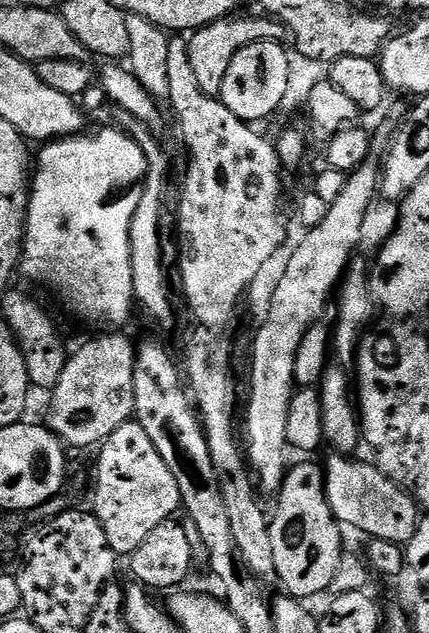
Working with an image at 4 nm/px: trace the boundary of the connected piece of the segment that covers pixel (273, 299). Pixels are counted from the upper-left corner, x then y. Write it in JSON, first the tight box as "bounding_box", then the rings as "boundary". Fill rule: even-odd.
{"bounding_box":[240,159,382,494],"boundary":[[[377,159],[365,160],[356,171],[349,173],[344,190],[340,190],[340,198],[330,204],[328,214],[324,214],[324,222],[320,226],[309,229],[306,237],[294,248],[294,253],[286,260],[282,268],[282,277],[274,284],[274,293],[270,296],[270,305],[266,308],[266,321],[258,328],[254,336],[254,345],[250,348],[250,397],[246,400],[246,413],[240,416],[240,444],[244,449],[248,468],[256,477],[256,484],[270,494],[277,493],[282,486],[282,479],[288,471],[285,452],[288,452],[286,430],[288,424],[288,406],[292,402],[296,391],[294,366],[296,350],[300,342],[304,342],[304,334],[314,324],[323,319],[322,311],[326,303],[331,303],[332,293],[339,287],[344,273],[358,248],[358,239],[362,236],[362,227],[366,224],[366,215],[370,207],[380,196],[380,181],[382,169]]]}

